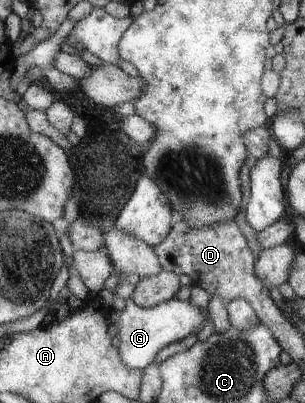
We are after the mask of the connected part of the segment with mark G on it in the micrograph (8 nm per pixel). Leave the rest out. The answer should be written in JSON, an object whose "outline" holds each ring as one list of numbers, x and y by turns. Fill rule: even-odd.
{"outline":[[170,297,164,302,150,308,141,308,130,301,120,311,111,308,106,319,106,325,119,337,117,352,126,367,142,370,152,362,154,355,168,343,178,342,188,335,196,335,202,328,202,322,208,316,208,309,198,309,189,299,178,301,176,297]]}

